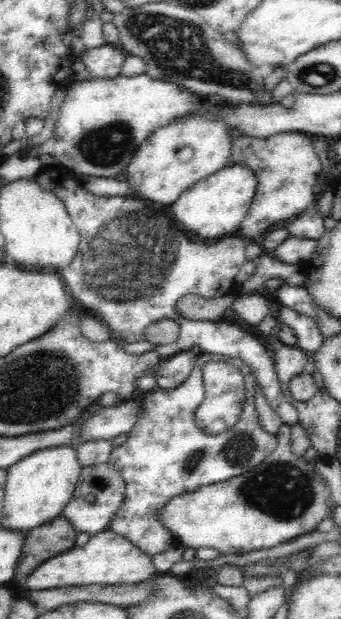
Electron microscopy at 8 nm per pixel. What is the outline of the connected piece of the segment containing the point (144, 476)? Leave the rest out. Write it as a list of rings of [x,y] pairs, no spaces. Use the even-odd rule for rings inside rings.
[[[201,352],[194,361],[193,370],[185,382],[170,390],[155,388],[140,402],[141,413],[122,446],[112,448],[107,462],[124,477],[124,500],[109,524],[109,530],[126,537],[146,554],[164,552],[172,544],[181,544],[164,523],[158,519],[159,511],[170,498],[194,492],[200,486],[222,482],[244,474],[258,466],[278,446],[278,436],[264,431],[258,422],[255,408],[257,379],[241,358]],[[210,360],[222,361],[240,370],[245,381],[245,402],[242,414],[233,430],[218,435],[206,435],[195,421],[195,413],[206,396],[203,382],[204,364]]]

